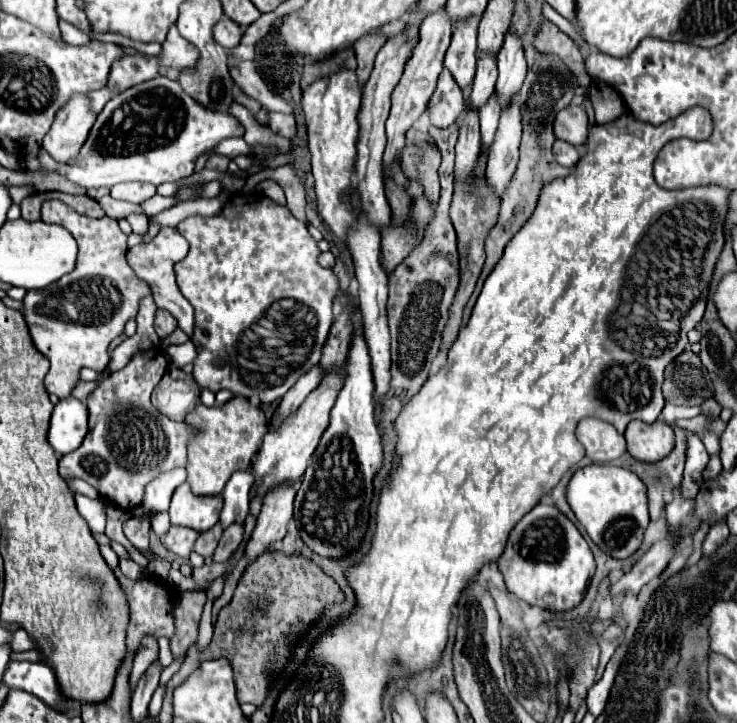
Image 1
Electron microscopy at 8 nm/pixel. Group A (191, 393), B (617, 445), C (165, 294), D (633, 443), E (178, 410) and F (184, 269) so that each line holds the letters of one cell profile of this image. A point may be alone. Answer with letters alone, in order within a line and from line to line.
A E
B
C
D
F

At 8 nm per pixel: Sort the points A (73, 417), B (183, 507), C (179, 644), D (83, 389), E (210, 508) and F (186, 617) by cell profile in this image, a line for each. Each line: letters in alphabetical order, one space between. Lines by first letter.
A
B E
C F
D

